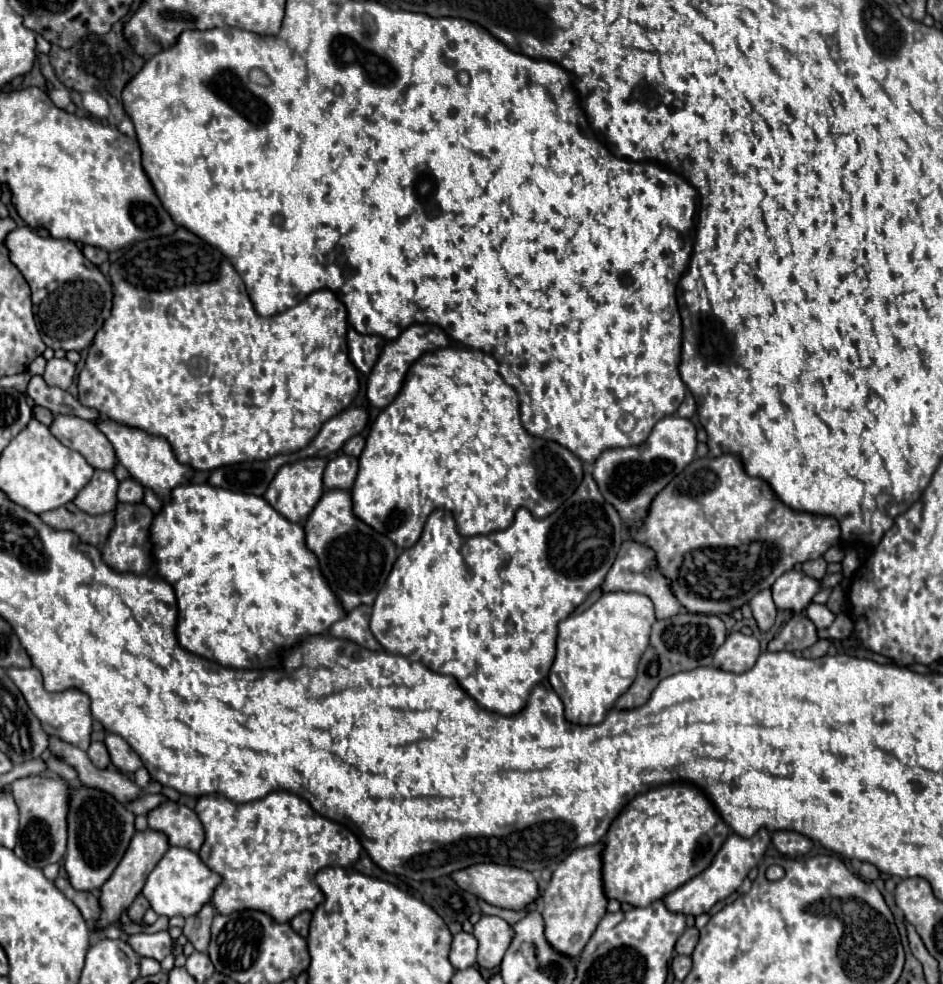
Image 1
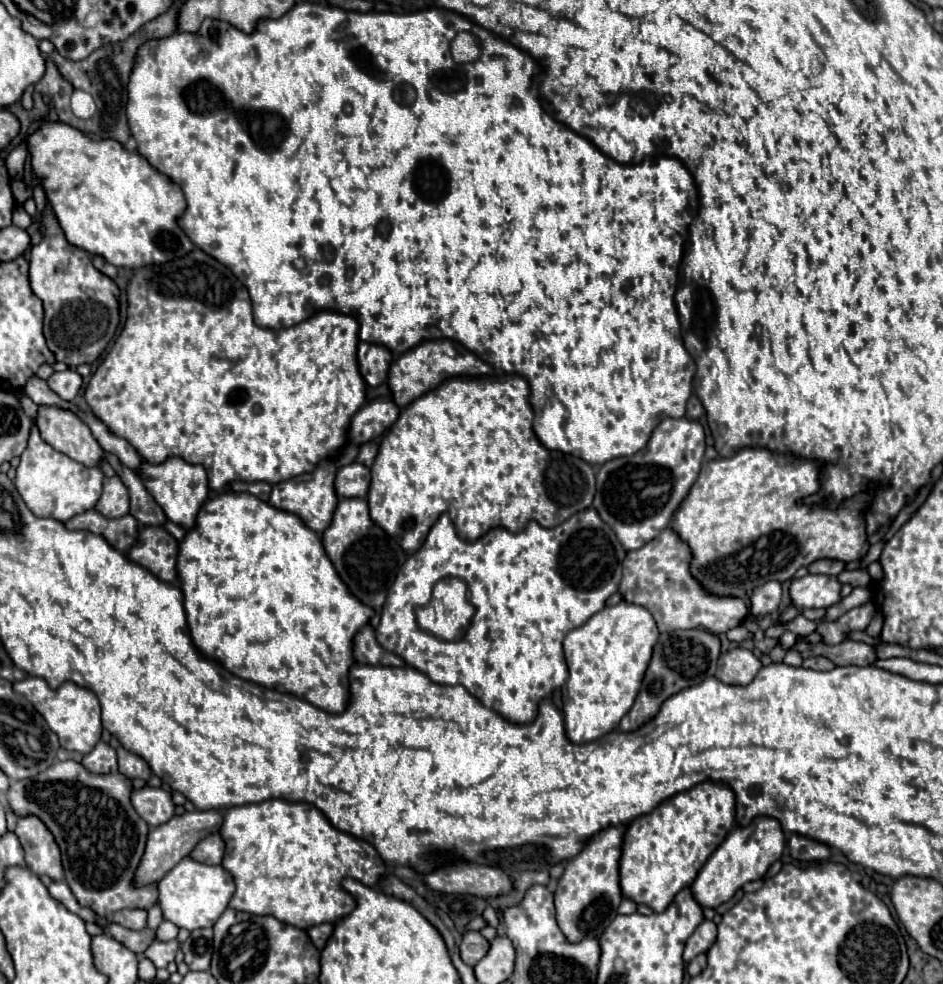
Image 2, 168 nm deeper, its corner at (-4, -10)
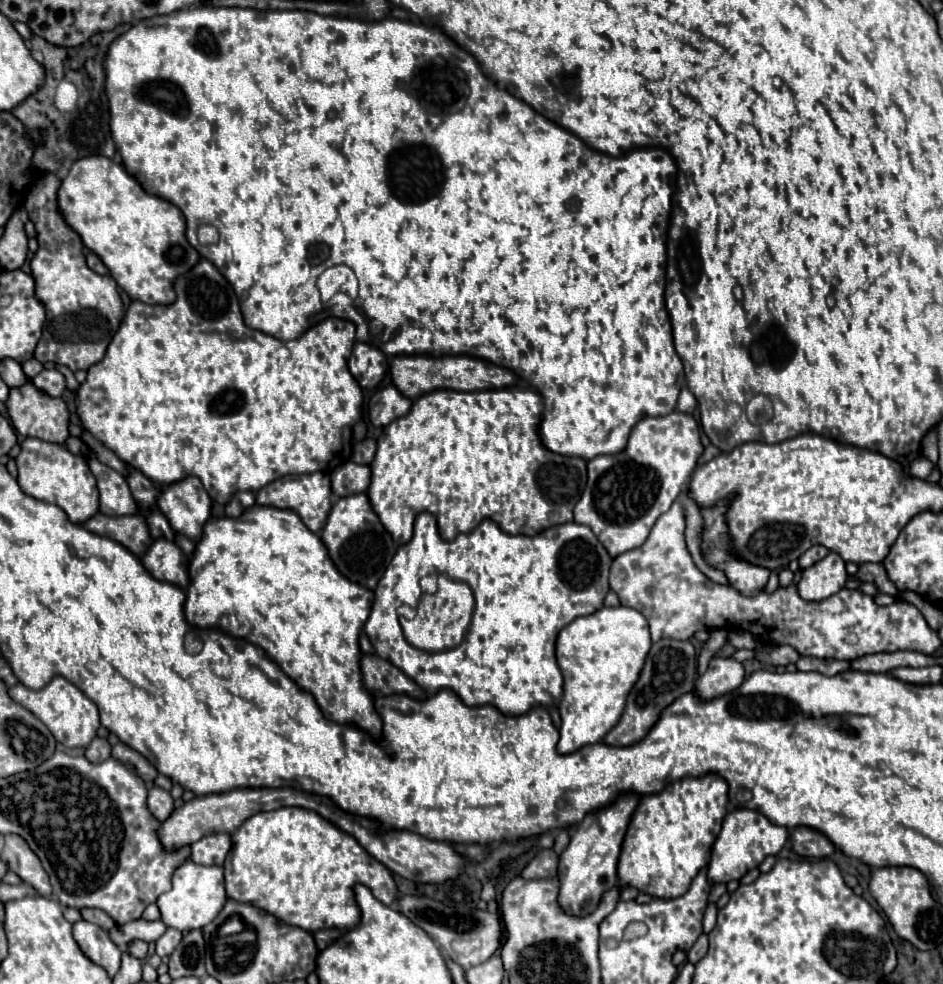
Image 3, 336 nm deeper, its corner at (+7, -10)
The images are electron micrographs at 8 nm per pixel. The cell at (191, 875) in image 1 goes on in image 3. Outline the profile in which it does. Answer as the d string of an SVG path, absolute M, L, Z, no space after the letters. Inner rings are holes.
M186 860L180 868L176 868L172 878L172 890L158 898L158 908L162 912L162 922L176 930L194 930L204 928L210 924L218 912L226 904L226 890L224 890L224 870L222 866L202 866L192 860Z

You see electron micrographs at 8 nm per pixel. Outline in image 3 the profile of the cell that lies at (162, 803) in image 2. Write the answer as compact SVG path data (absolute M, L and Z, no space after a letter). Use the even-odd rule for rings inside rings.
M154 786L154 788L148 792L148 808L150 808L150 812L152 812L160 822L164 822L164 820L172 814L172 810L174 810L174 800L172 800L172 796L170 796L168 790L162 790L162 788Z

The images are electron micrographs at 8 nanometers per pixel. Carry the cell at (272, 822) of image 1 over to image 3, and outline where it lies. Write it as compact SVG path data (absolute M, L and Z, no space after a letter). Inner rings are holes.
M278 808L258 812L232 834L232 840L232 850L224 862L228 898L256 904L284 924L308 932L356 928L360 908L354 898L354 884L358 882L370 886L372 894L386 906L398 896L390 870L374 860L354 836L312 810Z

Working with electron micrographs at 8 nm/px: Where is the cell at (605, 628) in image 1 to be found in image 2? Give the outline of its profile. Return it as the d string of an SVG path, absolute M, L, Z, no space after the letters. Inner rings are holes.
M625 600L615 606L605 606L583 626L565 636L563 650L569 666L569 680L561 694L565 732L571 742L593 742L619 726L619 720L635 702L657 636L659 630L649 610Z

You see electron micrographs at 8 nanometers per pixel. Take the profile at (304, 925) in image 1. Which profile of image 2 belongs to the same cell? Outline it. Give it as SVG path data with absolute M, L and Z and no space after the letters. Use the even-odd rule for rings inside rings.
M317 924L317 926L311 926L307 932L309 932L309 938L313 940L313 944L317 944L317 948L321 950L333 932L333 924Z

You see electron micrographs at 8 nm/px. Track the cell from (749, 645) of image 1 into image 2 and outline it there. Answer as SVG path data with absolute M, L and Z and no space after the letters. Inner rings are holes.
M735 648L719 658L715 676L725 684L747 686L761 668L761 660L747 648Z

